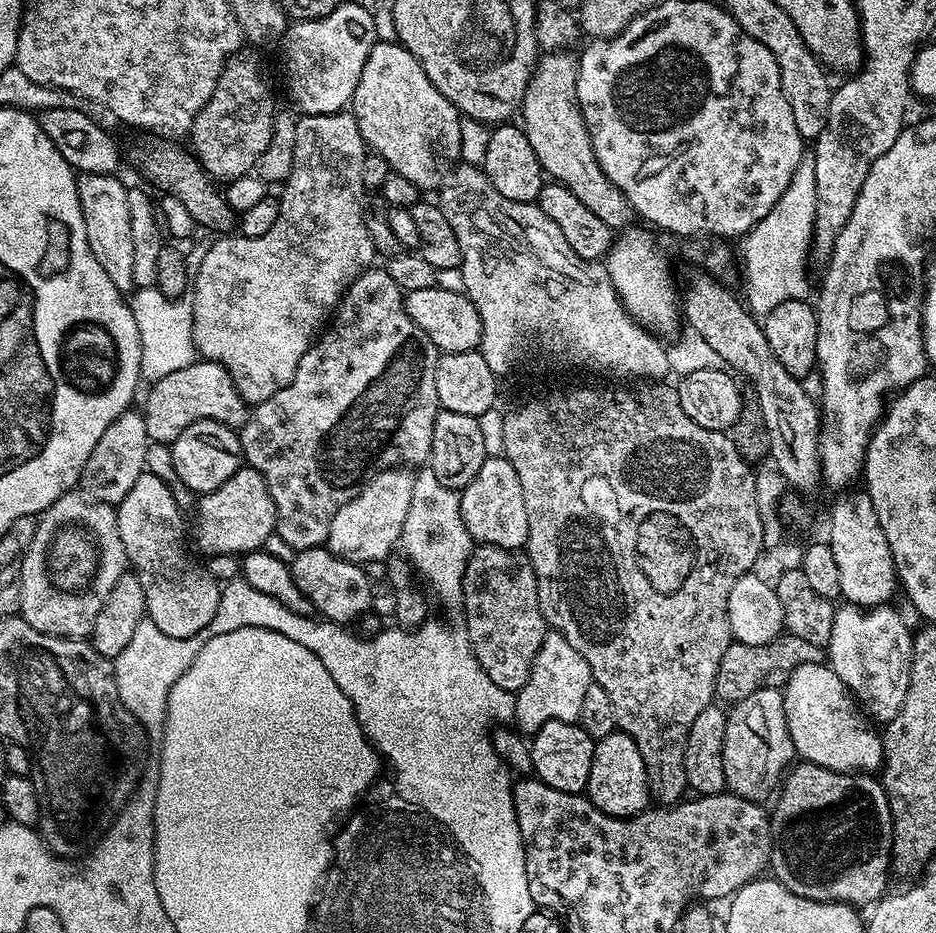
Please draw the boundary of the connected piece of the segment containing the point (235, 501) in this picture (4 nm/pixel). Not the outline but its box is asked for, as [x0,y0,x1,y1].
[194,466,276,556]

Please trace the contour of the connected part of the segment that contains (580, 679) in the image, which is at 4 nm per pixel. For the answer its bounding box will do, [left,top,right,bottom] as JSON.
[514,631,593,734]

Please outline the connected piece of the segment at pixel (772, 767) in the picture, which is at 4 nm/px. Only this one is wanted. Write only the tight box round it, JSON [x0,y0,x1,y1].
[722,688,796,801]

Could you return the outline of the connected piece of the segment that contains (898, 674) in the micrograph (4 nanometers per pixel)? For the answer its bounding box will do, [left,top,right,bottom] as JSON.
[826,602,913,721]

